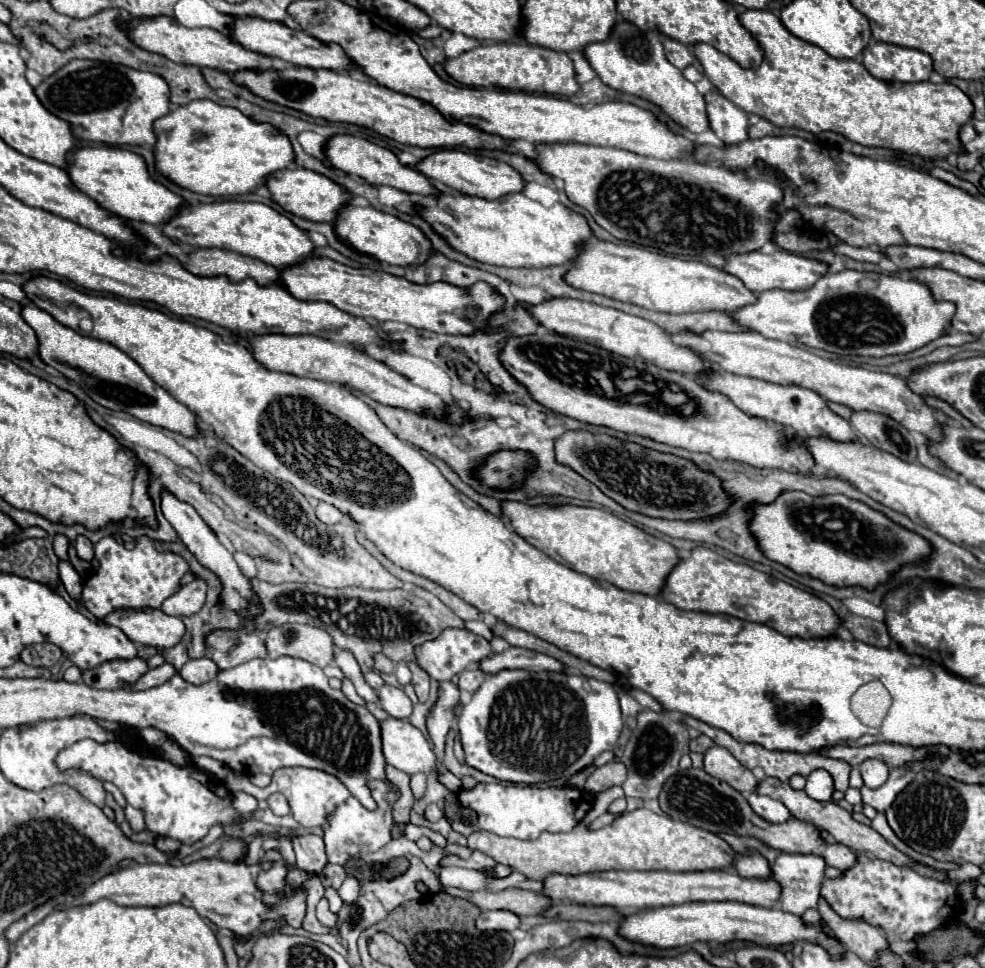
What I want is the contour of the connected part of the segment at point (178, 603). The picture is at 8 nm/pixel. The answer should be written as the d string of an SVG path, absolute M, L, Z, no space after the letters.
M196 579L184 585L176 595L168 597L162 605L162 611L176 617L194 615L196 611L200 611L200 607L204 607L206 591L208 591L208 585L204 583L204 579Z

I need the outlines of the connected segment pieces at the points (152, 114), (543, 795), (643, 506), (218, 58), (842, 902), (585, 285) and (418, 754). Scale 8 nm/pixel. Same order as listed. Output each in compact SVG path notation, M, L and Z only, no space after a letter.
M88 59L70 61L40 83L36 95L50 113L72 123L76 137L108 145L154 145L154 121L170 113L170 89L160 75Z
M478 783L472 791L466 789L460 791L460 803L464 807L470 807L478 815L474 825L466 821L452 821L452 827L462 835L470 835L474 831L484 829L502 837L536 839L542 831L550 831L550 833L570 831L592 807L592 797L588 799L582 791L574 793L564 787L538 789L538 787L512 785L512 783Z
M566 431L560 435L560 439L556 439L554 453L560 465L572 467L578 475L594 483L604 495L614 499L624 509L654 519L712 519L726 513L732 503L732 497L722 489L720 477L712 475L710 471L700 471L700 467L696 467L696 463L690 459L660 453L632 441L610 437L606 433Z
M156 17L156 19L138 19L132 25L124 25L128 31L130 39L144 47L146 51L160 53L174 63L184 63L184 65L196 65L196 67L210 67L218 69L224 73L236 73L244 69L252 71L270 71L272 67L272 57L244 49L240 43L236 43L230 35L224 35L216 29L188 29L180 25L172 17Z
M860 853L858 863L842 877L824 879L822 897L838 915L846 919L860 917L870 925L882 927L888 935L888 943L912 941L920 933L930 933L938 927L944 927L948 917L954 913L948 913L948 897L952 899L952 909L958 903L958 899L954 899L954 885L922 877L910 867L898 867L866 853Z
M592 239L584 247L580 247L578 259L572 261L572 269L564 275L564 279L576 289L600 293L616 301L634 303L644 309L662 313L736 313L740 307L756 303L758 299L754 291L746 289L746 285L738 277L726 273L724 269L696 260L684 261L654 247L644 248L646 249Z
M388 719L380 725L384 757L390 765L408 775L432 773L436 769L436 755L430 743L410 721Z

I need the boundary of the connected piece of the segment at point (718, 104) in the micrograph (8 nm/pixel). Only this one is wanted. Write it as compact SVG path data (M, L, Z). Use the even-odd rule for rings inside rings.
M706 93L706 111L710 129L726 143L738 145L748 139L748 113L730 103L720 93Z

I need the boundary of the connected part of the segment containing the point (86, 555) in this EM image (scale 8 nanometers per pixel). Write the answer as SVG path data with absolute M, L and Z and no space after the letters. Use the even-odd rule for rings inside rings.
M84 535L76 537L76 551L78 551L78 557L82 561L92 561L92 557L94 557L94 545Z

